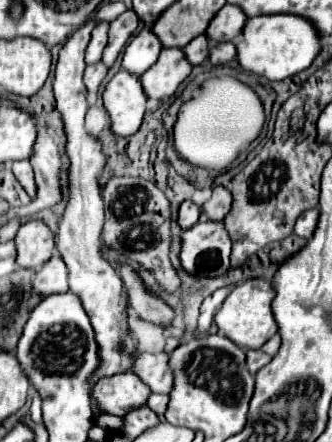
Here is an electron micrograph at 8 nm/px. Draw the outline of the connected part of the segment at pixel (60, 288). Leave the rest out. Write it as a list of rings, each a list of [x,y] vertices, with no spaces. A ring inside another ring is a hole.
[[[53,255],[37,273],[33,279],[33,295],[47,297],[53,293],[65,293],[67,287],[67,267],[59,255]]]

